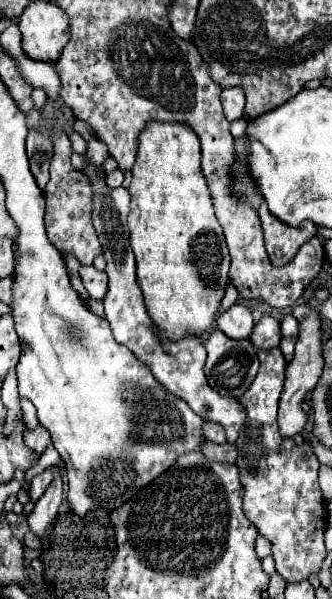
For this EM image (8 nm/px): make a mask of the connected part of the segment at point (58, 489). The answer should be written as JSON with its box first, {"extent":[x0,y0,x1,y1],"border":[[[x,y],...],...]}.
{"extent":[27,460,63,538],"border":[[[63,460],[55,466],[55,472],[57,472],[55,480],[53,480],[51,486],[45,490],[45,494],[37,500],[33,512],[31,512],[29,518],[27,518],[29,528],[31,528],[39,538],[45,536],[45,530],[47,530],[47,526],[55,520],[57,508],[59,508],[59,504],[61,504],[61,494],[63,494],[63,482],[61,482]]]}

